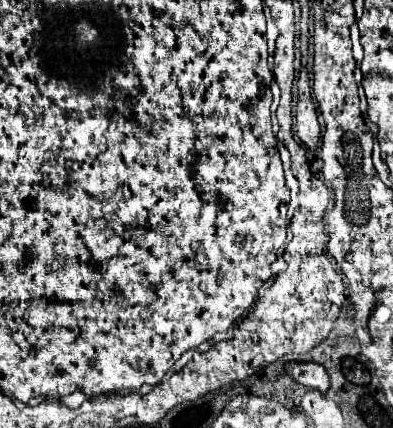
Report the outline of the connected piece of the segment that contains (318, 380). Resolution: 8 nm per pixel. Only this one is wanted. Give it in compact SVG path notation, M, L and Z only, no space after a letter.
M290 362L286 364L286 374L290 374L296 382L320 390L322 394L330 388L330 376L324 370L324 366L314 362Z

